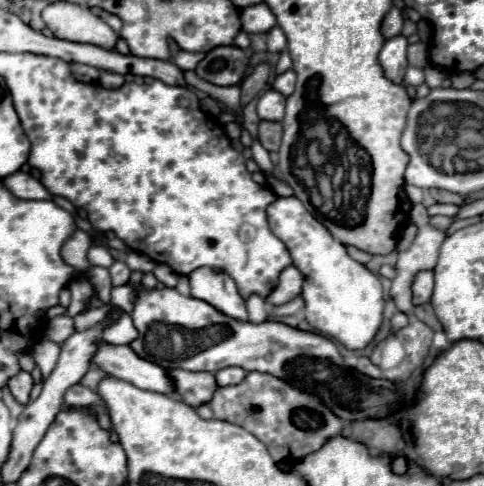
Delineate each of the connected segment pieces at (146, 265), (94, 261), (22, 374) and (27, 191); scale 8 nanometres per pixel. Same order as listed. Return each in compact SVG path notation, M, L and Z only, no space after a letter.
M137 251L127 253L125 263L129 265L129 269L131 269L131 271L135 271L135 269L137 269L137 271L141 271L141 273L147 273L147 271L151 271L151 269L155 267L155 261L153 261L153 259L149 259L147 255L137 253Z
M93 245L89 249L89 263L91 265L99 265L99 267L109 267L113 263L113 257L111 257L111 253L109 253L107 247Z
M19 371L15 377L9 379L9 389L13 393L13 397L19 401L19 403L27 403L29 401L29 393L31 393L31 387L33 387L33 379L27 371Z
M17 171L1 181L19 199L51 199L53 197L37 179L33 179L29 173L23 173L23 171Z

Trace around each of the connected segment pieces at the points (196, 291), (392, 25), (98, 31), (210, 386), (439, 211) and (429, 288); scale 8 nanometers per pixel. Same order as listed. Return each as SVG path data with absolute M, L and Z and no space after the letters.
M199 267L187 275L189 279L189 295L201 301L207 301L221 313L229 317L237 317L241 321L247 319L245 299L239 295L235 281L221 269Z
M393 7L381 23L381 33L385 39L391 39L391 37L397 37L401 29L403 29L403 13L397 7Z
M55 1L43 9L41 17L59 39L93 43L105 49L115 47L117 33L89 7L71 1Z
M167 369L167 375L173 381L175 393L185 401L189 407L199 407L203 403L209 403L217 383L213 373L189 373L183 369Z
M434 204L427 208L429 215L453 216L459 211L459 206L454 204Z
M419 271L411 283L411 291L413 291L413 303L415 305L427 303L431 299L431 293L433 293L433 273L431 271Z

